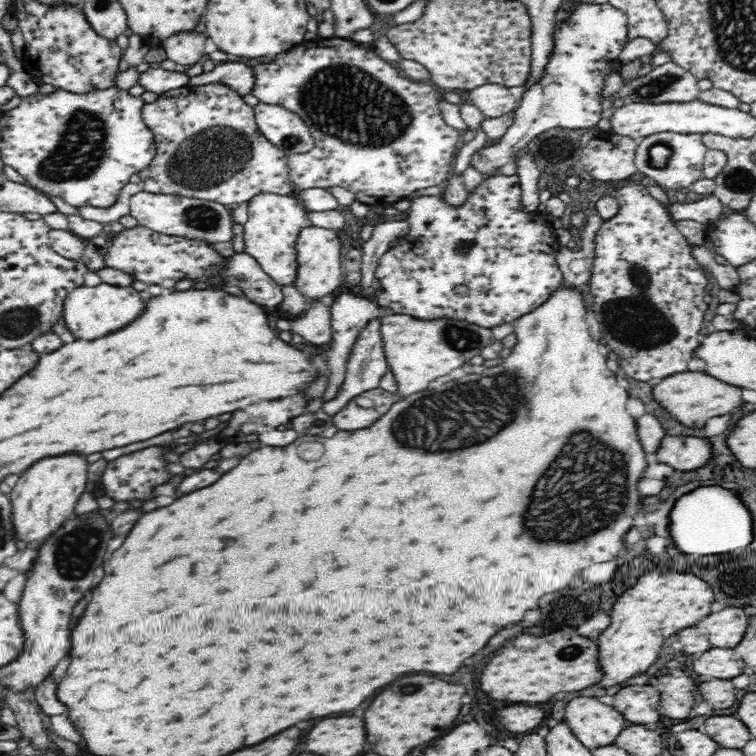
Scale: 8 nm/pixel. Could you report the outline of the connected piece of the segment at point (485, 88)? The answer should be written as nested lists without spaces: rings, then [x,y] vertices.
[[[482,84],[468,91],[468,96],[486,119],[510,113],[516,106],[516,96],[510,87],[500,84]]]

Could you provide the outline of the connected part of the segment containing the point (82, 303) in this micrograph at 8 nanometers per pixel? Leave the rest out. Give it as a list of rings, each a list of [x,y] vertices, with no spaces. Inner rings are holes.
[[[106,283],[97,286],[81,286],[74,289],[62,304],[62,317],[65,326],[82,340],[96,340],[102,336],[108,336],[110,332],[116,332],[118,328],[124,328],[130,324],[130,320],[136,320],[144,312],[144,300],[140,298],[140,292],[134,288],[122,288],[121,285]]]

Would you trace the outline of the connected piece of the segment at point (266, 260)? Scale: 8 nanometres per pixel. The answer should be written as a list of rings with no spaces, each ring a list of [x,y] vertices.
[[[260,192],[247,201],[247,213],[248,220],[243,224],[246,245],[243,252],[253,256],[262,270],[276,283],[292,285],[297,266],[295,244],[300,231],[311,225],[306,216],[307,210],[295,193],[284,195]]]

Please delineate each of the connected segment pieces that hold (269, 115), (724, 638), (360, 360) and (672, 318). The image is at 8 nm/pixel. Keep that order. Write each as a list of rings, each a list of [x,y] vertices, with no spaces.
[[[263,102],[257,103],[252,109],[259,132],[287,156],[314,149],[310,126],[294,112],[278,104]]]
[[[724,608],[722,612],[712,612],[698,621],[698,628],[708,640],[718,648],[734,648],[746,632],[744,608]]]
[[[372,319],[359,332],[358,342],[354,344],[348,360],[348,372],[342,390],[334,400],[322,406],[326,414],[338,414],[354,396],[380,386],[380,378],[388,372],[380,326],[380,319]]]
[[[640,180],[635,184],[627,185],[612,192],[612,195],[619,202],[619,211],[608,220],[605,220],[600,227],[600,230],[595,236],[595,257],[591,268],[591,279],[589,280],[590,292],[594,295],[594,305],[591,307],[595,314],[596,320],[599,324],[600,332],[602,332],[602,338],[610,350],[615,352],[620,358],[620,364],[622,368],[630,378],[634,380],[642,380],[642,382],[648,382],[650,378],[666,378],[680,372],[688,371],[686,367],[687,362],[693,357],[694,348],[697,348],[702,340],[702,335],[706,328],[702,325],[704,322],[704,316],[706,316],[706,309],[708,303],[704,298],[707,293],[708,278],[706,278],[706,272],[703,266],[700,266],[699,262],[692,255],[692,246],[686,240],[686,237],[678,230],[675,220],[669,213],[668,207],[664,203],[660,203],[658,200],[653,199],[648,190],[646,189],[648,182]]]

